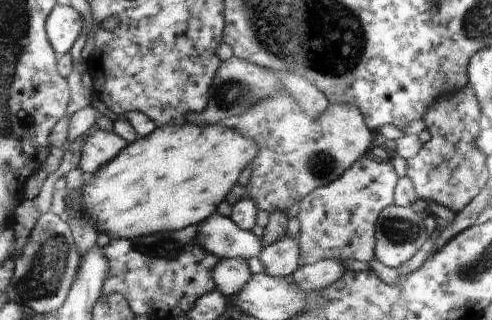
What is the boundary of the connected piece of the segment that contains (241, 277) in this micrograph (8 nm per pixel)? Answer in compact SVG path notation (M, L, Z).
M222 258L213 269L216 289L226 297L239 294L251 278L248 260L244 258Z

